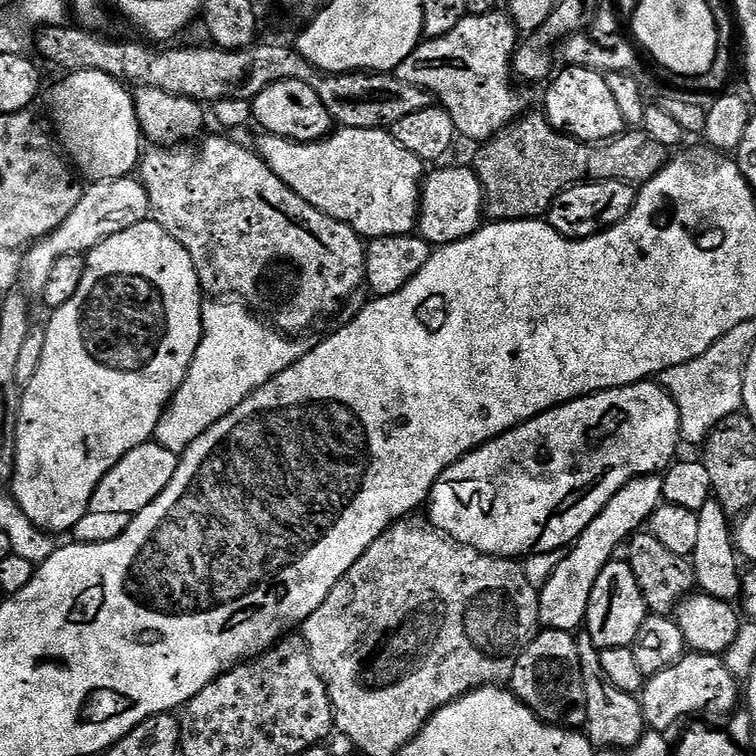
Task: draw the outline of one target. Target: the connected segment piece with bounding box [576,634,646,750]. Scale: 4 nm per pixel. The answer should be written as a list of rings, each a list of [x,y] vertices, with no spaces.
[[[587,634],[576,636],[578,654],[582,662],[582,674],[586,690],[586,714],[588,723],[586,725],[586,735],[597,749],[603,748],[625,748],[631,750],[636,747],[636,743],[644,737],[646,725],[644,722],[644,711],[639,699],[631,692],[623,692],[608,683],[606,674],[602,670],[600,661],[601,649]]]

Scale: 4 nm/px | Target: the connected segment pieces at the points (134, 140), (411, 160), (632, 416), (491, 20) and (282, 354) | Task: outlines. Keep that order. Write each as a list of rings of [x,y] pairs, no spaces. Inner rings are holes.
[[[98,70],[69,72],[63,78],[52,88],[51,124],[63,155],[81,177],[89,176],[92,182],[132,176],[142,155],[142,133],[133,93],[121,81]]]
[[[342,128],[324,137],[323,140],[287,140],[281,136],[261,135],[258,155],[298,194],[306,198],[310,206],[330,214],[338,222],[346,222],[362,238],[378,236],[410,236],[417,231],[420,218],[420,193],[426,179],[425,161],[419,160],[406,146],[393,138],[391,131],[382,128]]]
[[[641,382],[639,384],[627,384],[621,388],[607,388],[605,392],[594,392],[590,396],[579,396],[576,400],[570,400],[559,404],[557,408],[551,408],[536,416],[533,420],[527,420],[525,424],[512,428],[509,432],[503,432],[492,440],[486,441],[478,448],[473,448],[458,462],[454,462],[434,482],[430,503],[427,505],[431,527],[443,534],[447,539],[464,545],[465,548],[473,548],[476,552],[484,552],[487,556],[501,558],[527,558],[533,553],[542,552],[559,553],[576,543],[576,539],[594,522],[594,518],[626,486],[638,476],[650,476],[667,469],[677,459],[676,447],[681,446],[681,431],[679,422],[679,410],[670,393],[656,382]]]
[[[507,11],[466,15],[450,34],[425,39],[396,67],[399,80],[425,88],[454,118],[461,137],[483,142],[497,136],[525,111],[524,96],[515,88],[512,56],[518,47],[518,29]]]
[[[212,298],[203,305],[200,317],[204,323],[204,333],[200,339],[198,350],[192,359],[190,370],[182,382],[182,386],[174,394],[174,398],[164,409],[162,418],[156,427],[155,443],[166,450],[182,454],[214,422],[226,418],[234,406],[238,406],[250,393],[256,392],[266,382],[273,380],[282,370],[294,366],[296,360],[304,357],[305,345],[300,345],[299,339],[285,334],[269,326],[259,315],[253,314],[243,303],[233,302],[228,298]]]

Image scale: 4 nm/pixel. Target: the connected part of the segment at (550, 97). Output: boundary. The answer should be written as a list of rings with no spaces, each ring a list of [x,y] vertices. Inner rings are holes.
[[[565,67],[563,71],[557,71],[547,85],[548,93],[544,96],[542,107],[543,115],[548,117],[553,128],[585,142],[610,140],[625,131],[626,125],[618,110],[618,102],[614,102],[614,94],[610,94],[608,81],[601,73],[589,68]]]

